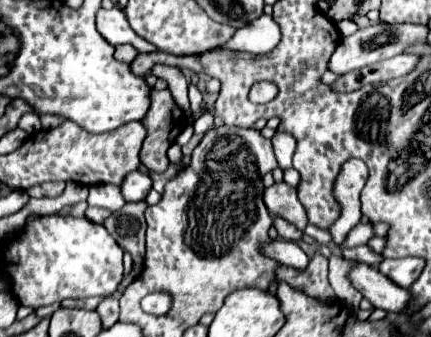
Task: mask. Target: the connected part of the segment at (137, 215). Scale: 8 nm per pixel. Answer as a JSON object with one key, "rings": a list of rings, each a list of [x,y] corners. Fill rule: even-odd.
{"rings":[[[145,201],[127,203],[119,209],[117,215],[109,215],[103,223],[111,237],[119,243],[119,247],[133,257],[135,265],[143,265],[145,259],[145,231],[147,231],[147,223],[143,217],[145,209],[147,209]]]}

